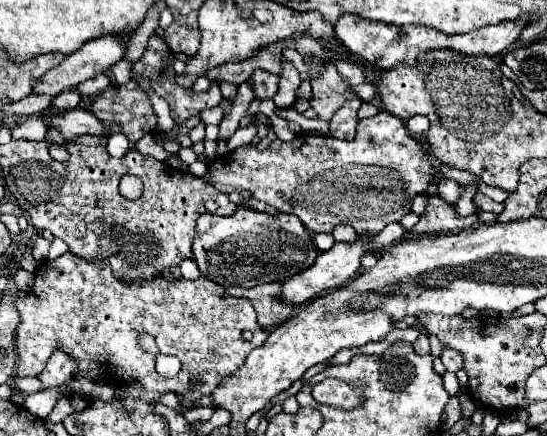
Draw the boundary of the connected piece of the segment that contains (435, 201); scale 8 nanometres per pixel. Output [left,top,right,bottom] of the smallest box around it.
[411,194,479,236]

